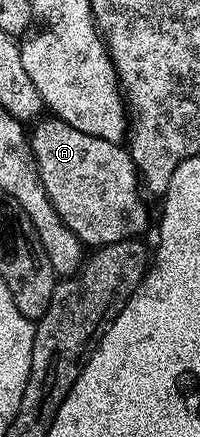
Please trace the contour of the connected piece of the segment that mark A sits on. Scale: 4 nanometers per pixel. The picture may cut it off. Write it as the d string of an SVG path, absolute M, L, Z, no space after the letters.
M41 117L31 124L30 146L32 148L32 160L36 163L36 172L40 178L40 184L42 184L46 189L46 193L50 197L50 201L54 205L54 209L58 213L60 220L64 222L65 227L71 229L71 231L80 238L81 244L95 249L110 245L114 241L135 239L143 236L143 231L148 227L148 211L144 208L143 201L140 200L140 195L142 196L142 180L136 173L136 166L132 160L132 155L128 152L127 146L118 143L111 143L110 141L102 141L102 137L90 137L86 133L82 133L78 129L74 129L66 121L62 121L55 117Z

